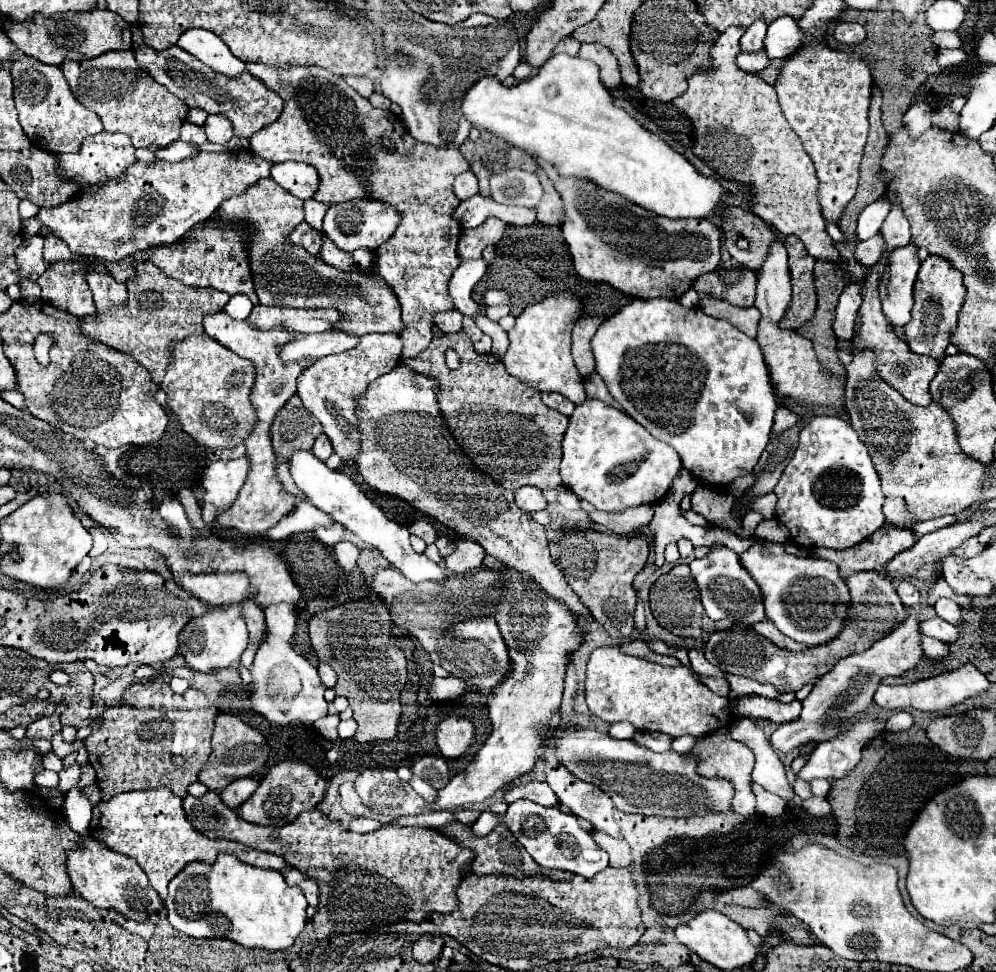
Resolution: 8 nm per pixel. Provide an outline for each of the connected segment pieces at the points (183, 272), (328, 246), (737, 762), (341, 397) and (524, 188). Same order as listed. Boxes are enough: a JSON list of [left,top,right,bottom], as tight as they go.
[[151,226,257,304],[321,238,357,270],[693,728,755,816],[297,334,401,464],[491,170,543,208]]

